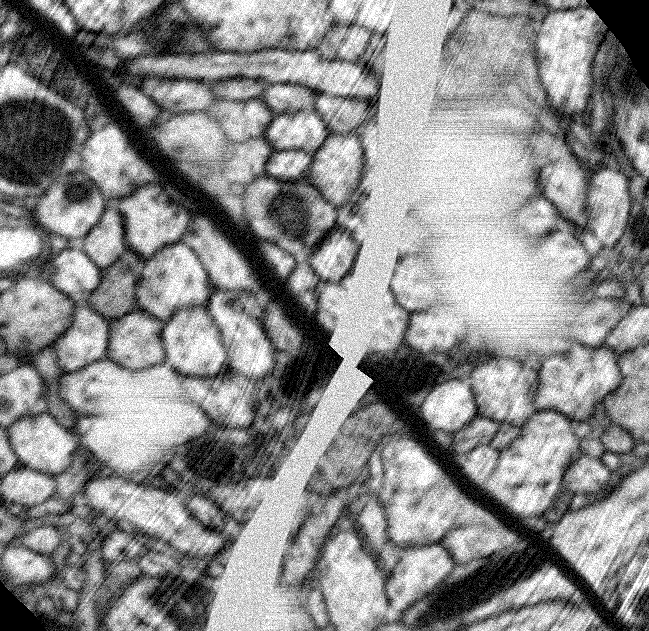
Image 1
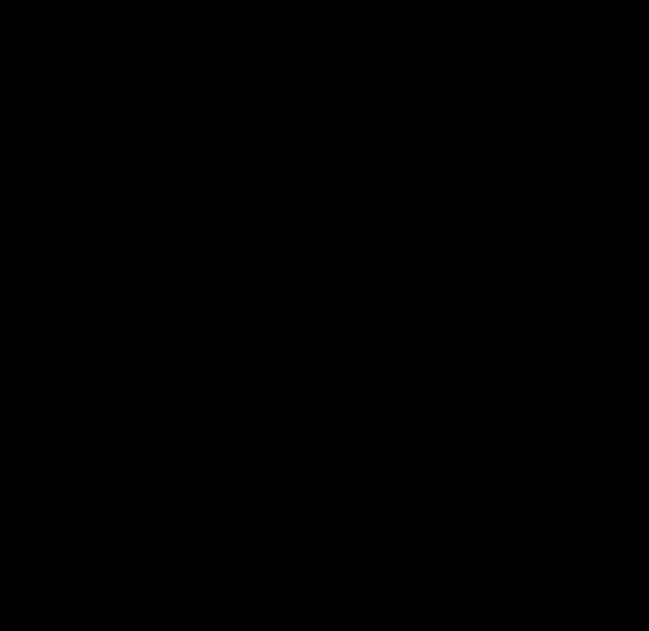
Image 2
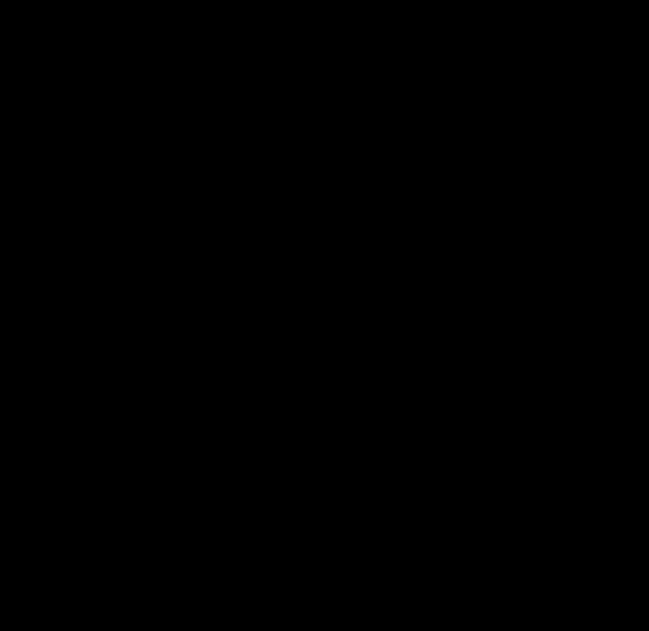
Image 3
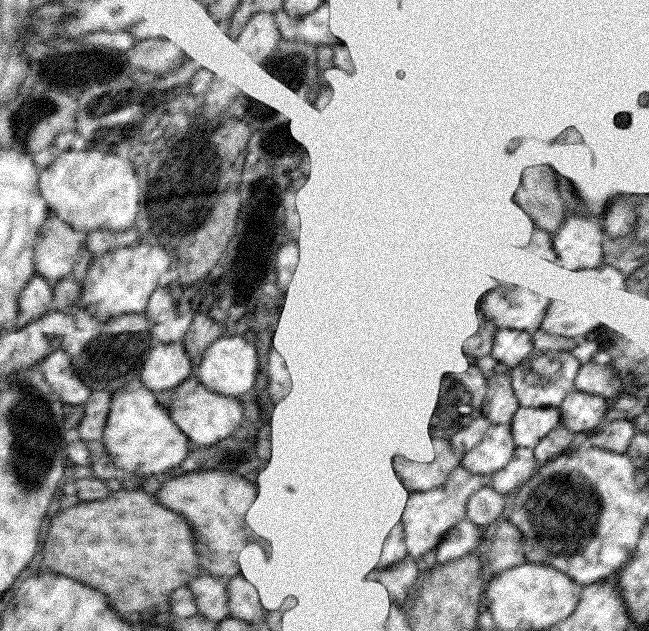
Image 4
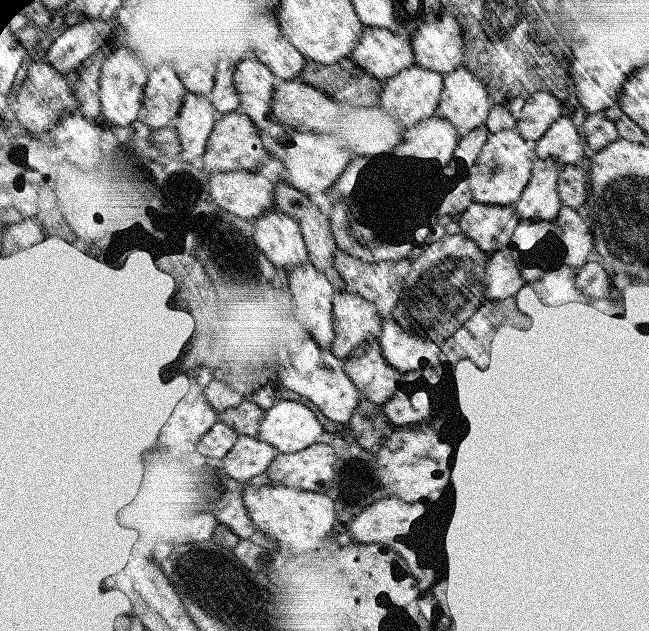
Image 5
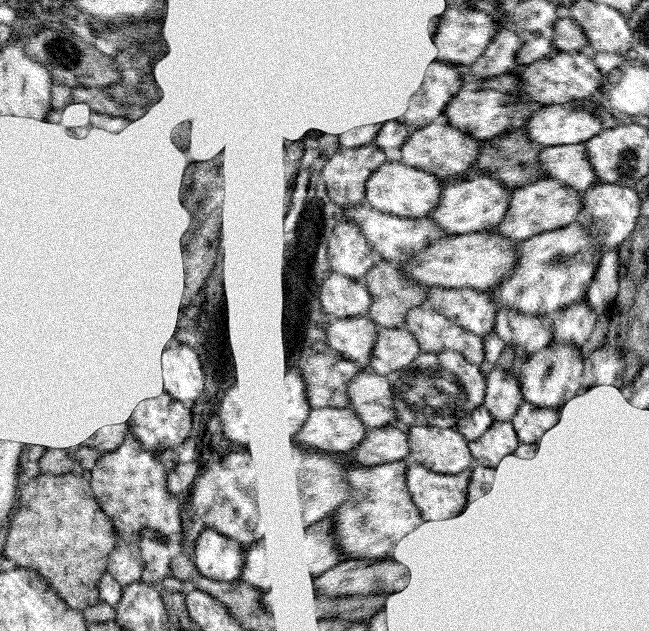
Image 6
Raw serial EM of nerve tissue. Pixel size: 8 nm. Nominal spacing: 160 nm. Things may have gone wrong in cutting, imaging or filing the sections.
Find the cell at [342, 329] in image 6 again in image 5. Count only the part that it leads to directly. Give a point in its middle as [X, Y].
[311, 291]

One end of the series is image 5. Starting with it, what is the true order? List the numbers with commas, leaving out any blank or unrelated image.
5, 4, 6, 1

